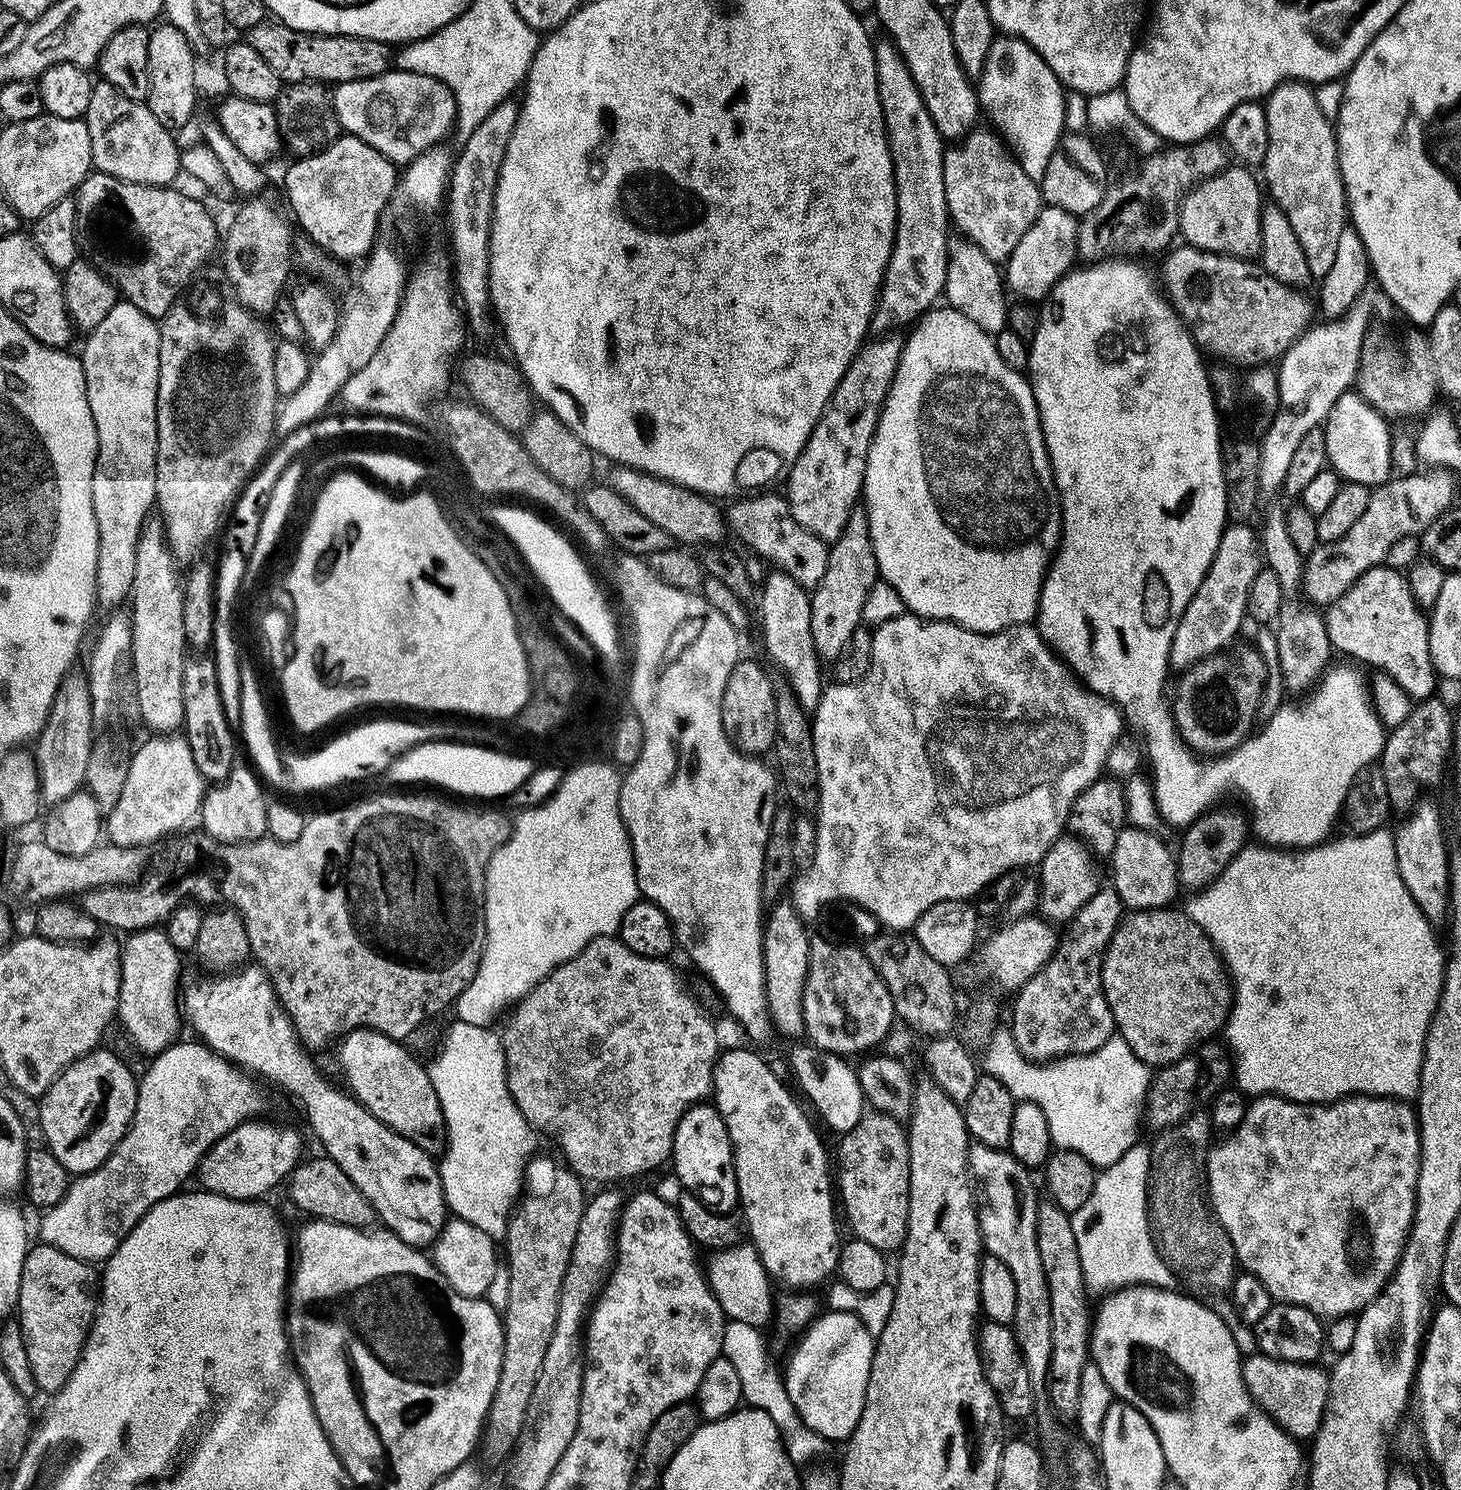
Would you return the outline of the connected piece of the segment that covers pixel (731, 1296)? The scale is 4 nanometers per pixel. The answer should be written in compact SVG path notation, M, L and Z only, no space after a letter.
M741 1242L739 1244L730 1244L719 1250L713 1251L712 1256L706 1260L706 1275L708 1285L712 1287L714 1298L722 1306L725 1317L728 1320L737 1320L738 1322L750 1322L755 1328L763 1329L764 1323L771 1321L774 1316L774 1293L772 1294L773 1281L770 1279L768 1271L764 1269L764 1264L760 1261L760 1255L751 1242Z

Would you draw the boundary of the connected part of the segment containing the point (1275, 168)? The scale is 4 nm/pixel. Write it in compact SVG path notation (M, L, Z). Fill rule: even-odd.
M1288 81L1265 99L1268 144L1262 161L1262 180L1267 193L1269 190L1276 199L1275 205L1286 214L1290 226L1294 226L1312 274L1320 278L1333 265L1339 235L1347 225L1348 215L1335 131L1313 92L1303 81Z

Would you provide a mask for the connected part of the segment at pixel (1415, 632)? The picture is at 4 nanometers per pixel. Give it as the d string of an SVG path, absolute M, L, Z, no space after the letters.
M1387 566L1366 570L1333 604L1327 605L1323 618L1331 647L1344 655L1341 657L1361 660L1356 661L1361 665L1374 664L1383 675L1394 678L1413 701L1427 700L1437 691L1438 673L1430 654L1429 617L1416 603L1403 571Z

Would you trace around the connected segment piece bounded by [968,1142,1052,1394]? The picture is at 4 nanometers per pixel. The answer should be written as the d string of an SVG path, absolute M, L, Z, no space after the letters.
M973 1143L968 1149L968 1167L979 1191L980 1188L984 1191L979 1213L982 1248L991 1259L1001 1260L1008 1267L1016 1284L1016 1309L1012 1311L1010 1327L1025 1359L1032 1388L1040 1394L1048 1387L1052 1353L1048 1279L1042 1270L1042 1254L1038 1254L1036 1241L1041 1201L1036 1200L1036 1188L1028 1177L1031 1176L1029 1169L1022 1167L1007 1150Z

